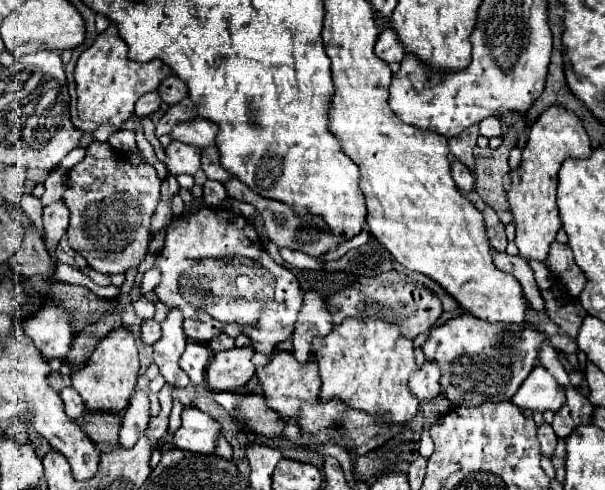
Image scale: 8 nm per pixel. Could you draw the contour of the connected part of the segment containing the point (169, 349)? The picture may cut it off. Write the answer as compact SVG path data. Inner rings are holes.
M172 309L162 321L162 339L154 343L154 363L166 383L174 387L186 387L190 383L188 375L178 365L184 347L186 335L182 331L182 315L178 309Z

